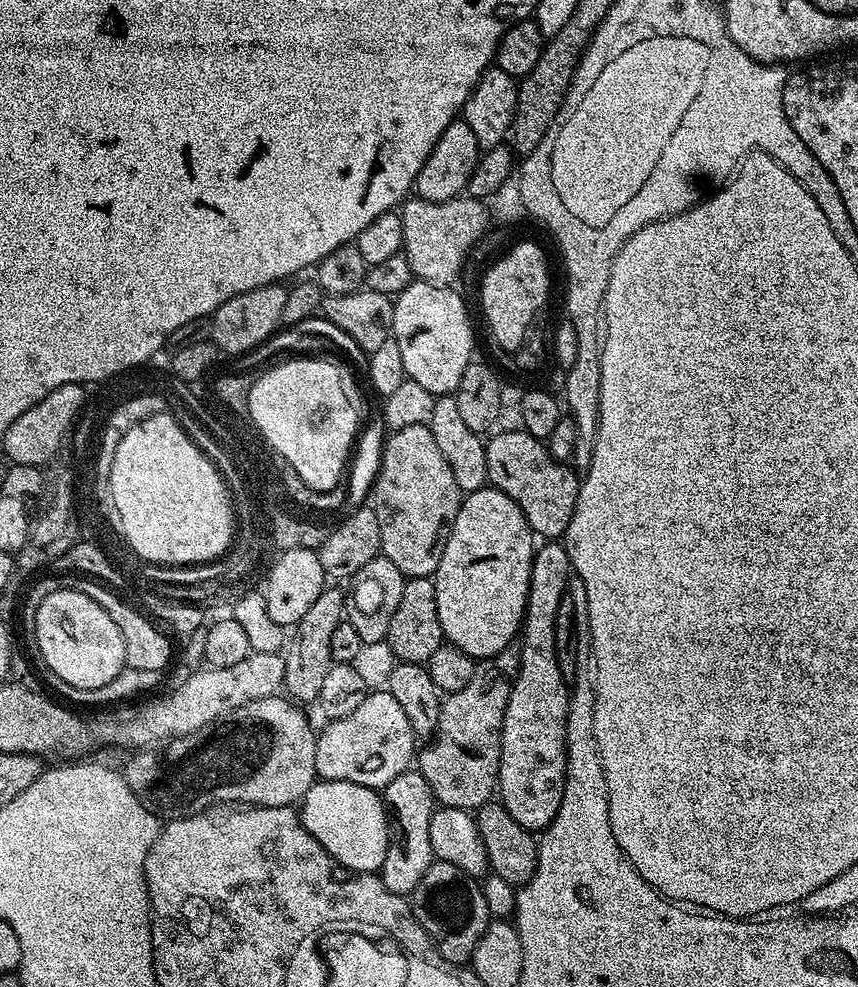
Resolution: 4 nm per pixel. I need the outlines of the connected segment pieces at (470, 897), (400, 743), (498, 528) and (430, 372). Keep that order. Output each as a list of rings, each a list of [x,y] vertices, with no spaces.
[[[436,860],[430,870],[422,874],[422,882],[418,882],[413,890],[410,903],[412,917],[423,926],[435,951],[440,951],[439,959],[452,966],[467,965],[474,954],[474,946],[478,946],[478,938],[482,938],[490,919],[483,887],[473,877],[458,870],[458,866]]]
[[[369,691],[365,700],[350,714],[337,720],[328,720],[324,725],[326,725],[324,729],[322,727],[319,729],[314,750],[314,766],[320,780],[354,782],[358,786],[383,790],[390,782],[394,782],[394,778],[398,778],[398,774],[409,771],[411,764],[408,763],[411,760],[413,763],[418,740],[411,730],[405,710],[402,710],[402,706],[390,691]]]
[[[485,486],[477,492],[467,493],[461,499],[454,526],[450,530],[450,538],[446,542],[446,550],[442,550],[438,570],[434,573],[434,583],[438,622],[442,622],[445,641],[477,662],[498,654],[498,650],[513,643],[521,631],[534,555],[532,540],[534,541],[534,533],[528,529],[522,510],[498,489]]]
[[[416,280],[395,297],[392,305],[391,339],[398,342],[407,379],[419,382],[436,397],[455,393],[466,366],[473,363],[472,320],[455,287]]]

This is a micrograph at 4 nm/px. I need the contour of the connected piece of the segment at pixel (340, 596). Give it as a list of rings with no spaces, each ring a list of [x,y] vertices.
[[[328,586],[322,594],[318,594],[318,599],[310,605],[310,610],[306,610],[306,614],[302,614],[302,618],[294,625],[293,634],[286,644],[286,651],[283,653],[284,658],[284,686],[283,691],[287,693],[293,701],[299,702],[301,705],[308,706],[308,703],[319,701],[320,691],[326,674],[329,673],[333,666],[332,655],[330,654],[330,638],[334,634],[334,630],[339,626],[341,620],[346,616],[346,596],[343,591],[339,592],[339,587]]]

